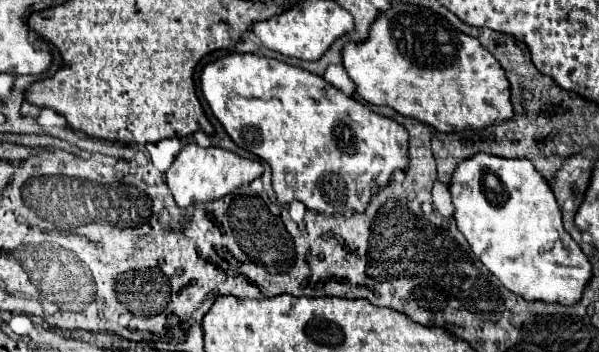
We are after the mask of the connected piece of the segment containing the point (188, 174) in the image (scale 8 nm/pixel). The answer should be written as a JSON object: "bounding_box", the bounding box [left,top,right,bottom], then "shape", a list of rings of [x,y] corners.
{"bounding_box":[166,143,264,207],"shape":[[[188,143],[182,147],[182,151],[176,155],[174,163],[166,171],[166,183],[180,207],[188,207],[198,201],[214,201],[218,197],[224,197],[238,189],[240,185],[248,185],[256,177],[264,173],[264,167],[260,161],[240,157],[232,151],[220,149],[220,147],[200,147],[196,143]]]}

